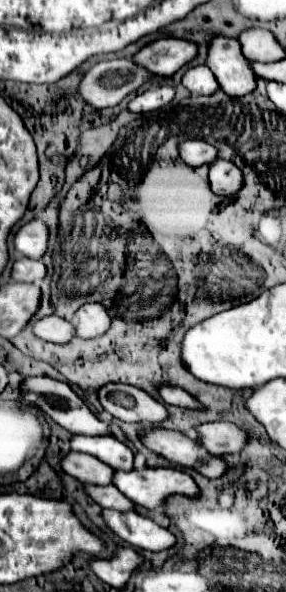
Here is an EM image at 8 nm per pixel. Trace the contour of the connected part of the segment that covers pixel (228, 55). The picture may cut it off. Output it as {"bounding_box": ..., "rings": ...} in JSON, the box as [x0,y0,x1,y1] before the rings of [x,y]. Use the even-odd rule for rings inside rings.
{"bounding_box":[205,35,255,97],"rings":[[[225,35],[211,37],[205,65],[213,71],[221,89],[231,97],[247,95],[255,89],[255,77],[249,73],[249,61],[241,57],[237,39]]]}

